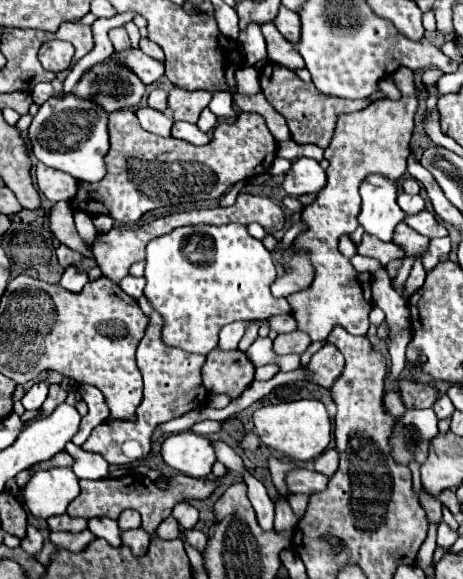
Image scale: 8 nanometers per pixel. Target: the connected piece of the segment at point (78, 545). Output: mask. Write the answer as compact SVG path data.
M84 529L82 533L50 533L50 541L56 545L56 547L62 547L62 549L68 549L68 551L72 551L72 553L80 553L80 551L84 551L88 545L90 545L90 541L94 539L94 535L88 531L88 529Z

